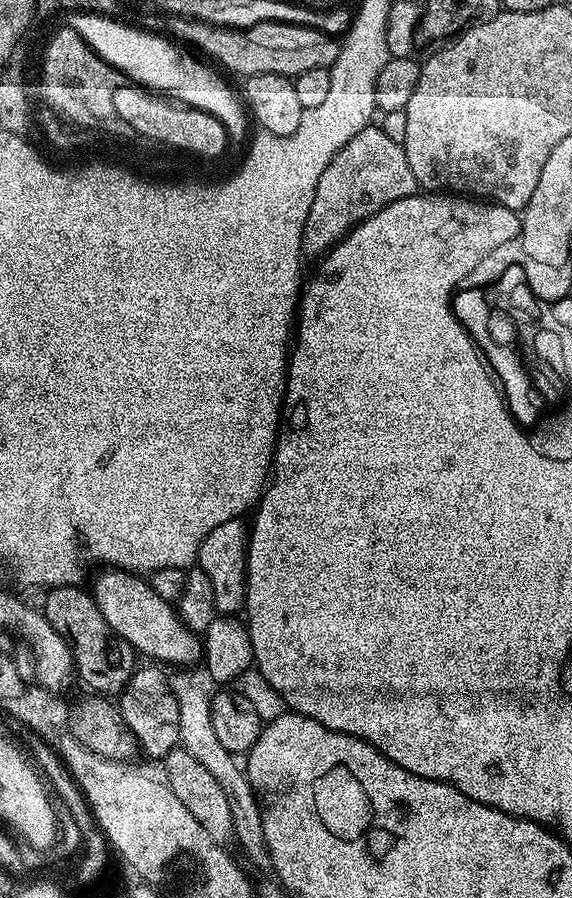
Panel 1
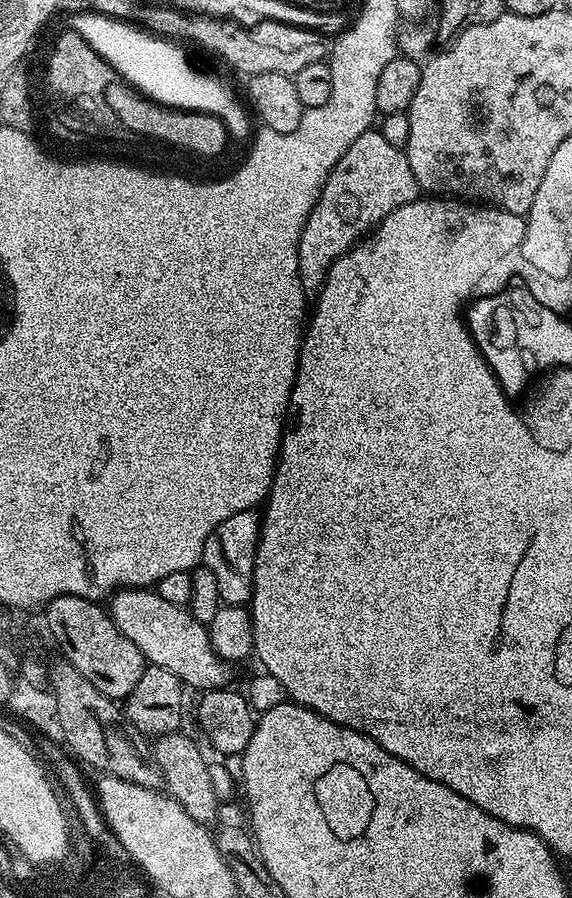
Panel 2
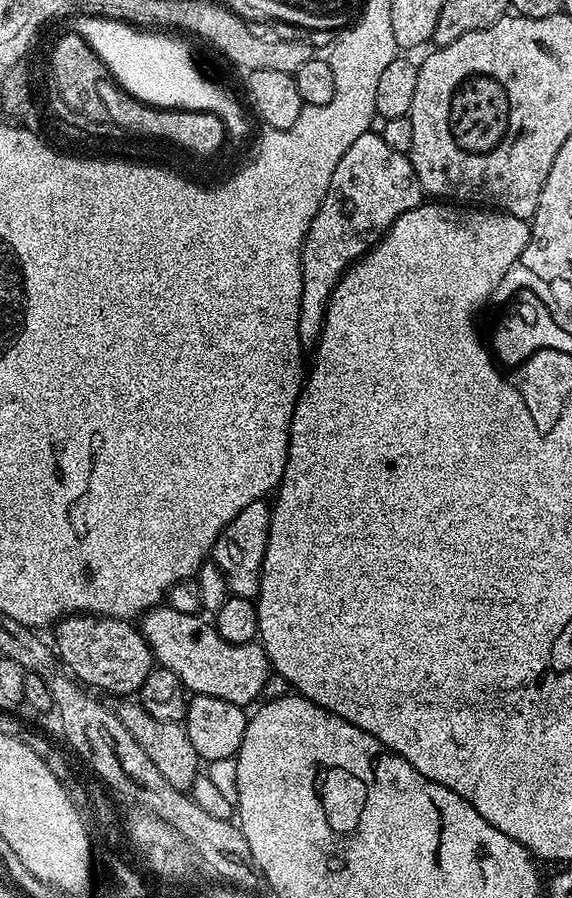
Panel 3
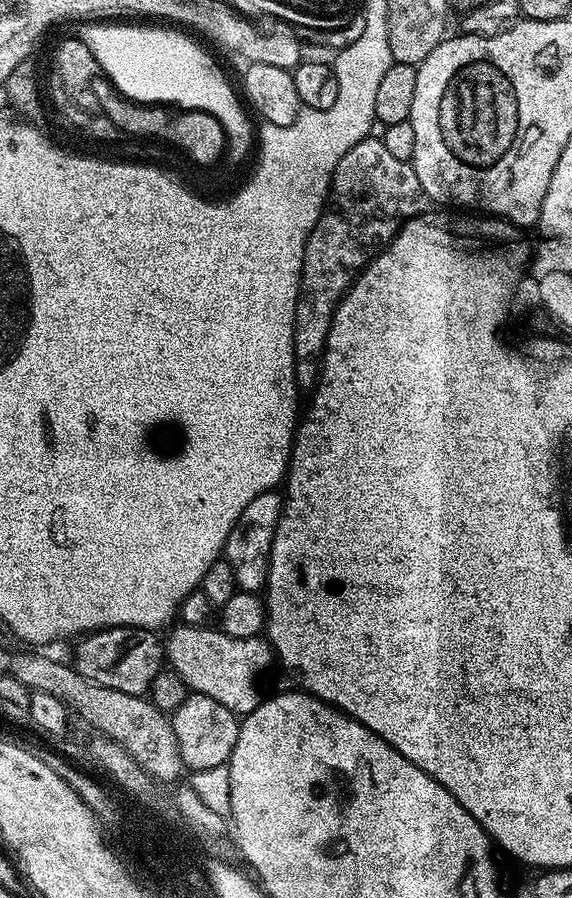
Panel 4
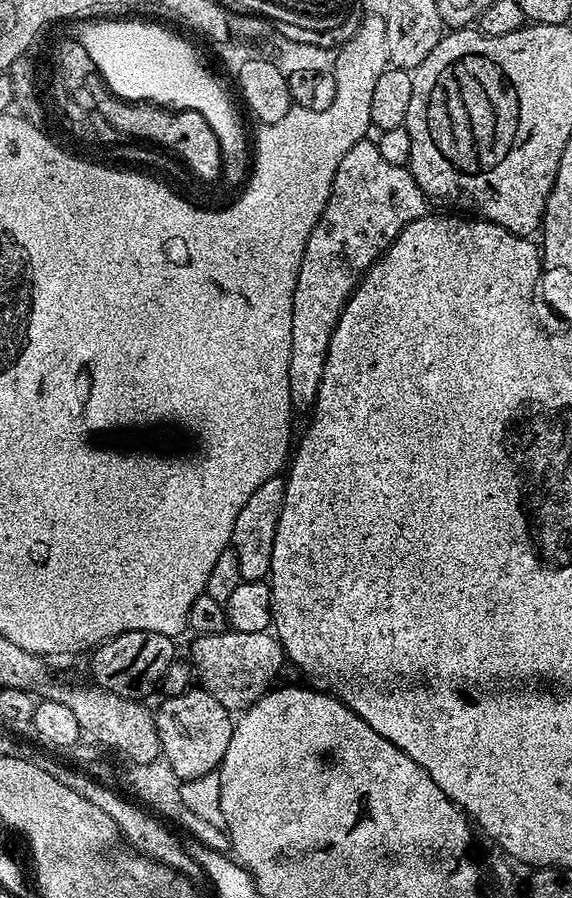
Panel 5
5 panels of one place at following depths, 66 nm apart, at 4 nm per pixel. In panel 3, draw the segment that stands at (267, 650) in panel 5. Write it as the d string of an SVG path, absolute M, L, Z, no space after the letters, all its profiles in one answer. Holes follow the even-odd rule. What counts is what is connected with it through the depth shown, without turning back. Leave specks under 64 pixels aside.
M157 606L144 613L138 627L150 646L155 663L166 670L174 670L189 693L222 698L241 706L255 705L264 695L270 673L263 646L259 642L226 642L216 633L215 627L204 625L203 618L200 614L182 614L167 606Z

